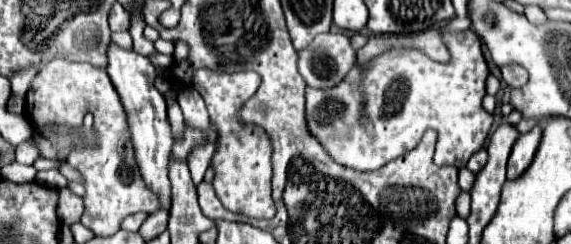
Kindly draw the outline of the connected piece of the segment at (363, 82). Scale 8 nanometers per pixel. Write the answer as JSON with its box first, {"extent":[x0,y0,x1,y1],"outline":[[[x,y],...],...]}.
{"extent":[306,28,492,172],"outline":[[[444,28],[440,30],[443,42],[448,50],[452,50],[450,62],[446,64],[434,62],[416,50],[390,50],[388,54],[374,58],[362,72],[358,66],[354,66],[352,74],[348,74],[348,78],[344,78],[344,82],[332,90],[306,88],[308,128],[312,134],[328,134],[326,150],[336,162],[352,170],[372,172],[398,158],[400,154],[416,148],[424,130],[428,128],[434,128],[438,132],[438,166],[462,168],[466,166],[468,158],[484,146],[484,140],[492,126],[492,114],[482,108],[488,66],[482,56],[480,38],[474,34],[474,30],[464,30],[460,34],[448,34]]]}

